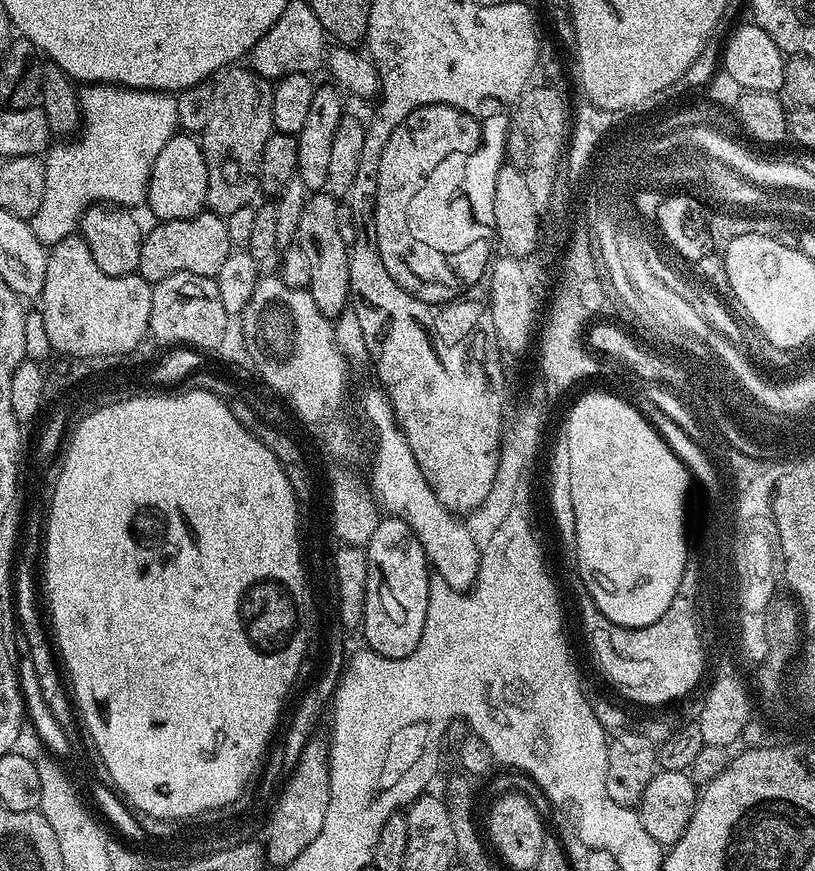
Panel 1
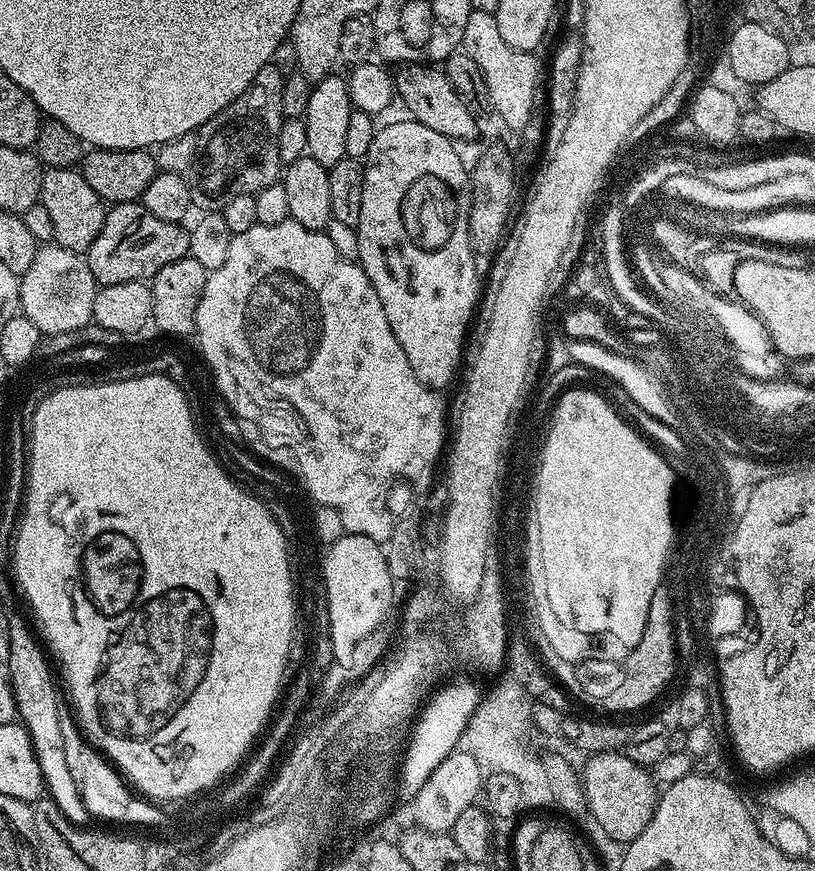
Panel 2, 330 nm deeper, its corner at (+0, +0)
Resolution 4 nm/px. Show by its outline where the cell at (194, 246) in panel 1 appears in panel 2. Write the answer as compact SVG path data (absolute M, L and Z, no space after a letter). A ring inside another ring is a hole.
M132 200L113 203L105 211L102 228L89 246L86 259L97 285L134 280L148 282L162 270L162 266L188 255L189 246L188 228L183 223L154 218L143 203Z

